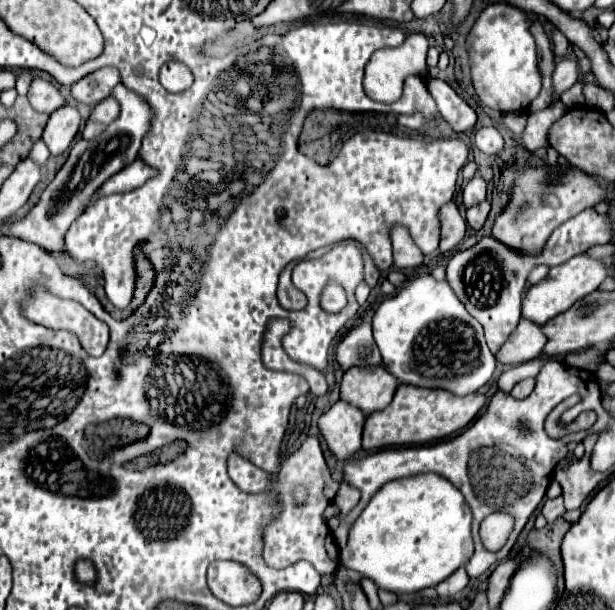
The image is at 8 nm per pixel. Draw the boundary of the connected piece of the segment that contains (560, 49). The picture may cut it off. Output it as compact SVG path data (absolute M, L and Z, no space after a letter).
M553 28L553 38L551 38L551 40L553 40L553 46L555 46L555 48L553 48L553 50L555 50L555 56L557 56L557 58L565 56L567 46L569 46L569 40L567 40L559 30L555 30L555 28Z

